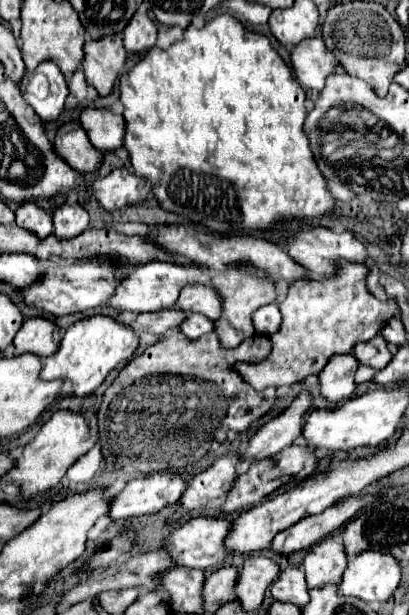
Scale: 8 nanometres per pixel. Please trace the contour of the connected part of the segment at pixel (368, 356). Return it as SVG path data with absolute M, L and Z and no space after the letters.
M375 336L365 344L357 344L357 348L353 348L353 354L357 356L359 364L371 366L375 370L385 368L391 360L391 352L387 350L387 342L383 336Z

